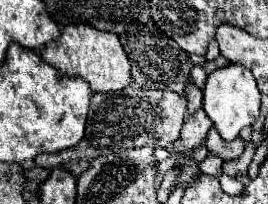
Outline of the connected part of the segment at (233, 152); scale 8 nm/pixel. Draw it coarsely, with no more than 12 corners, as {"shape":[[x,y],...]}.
{"shape":[[215,127],[209,129],[205,145],[223,161],[243,155],[241,137],[223,141]]}

